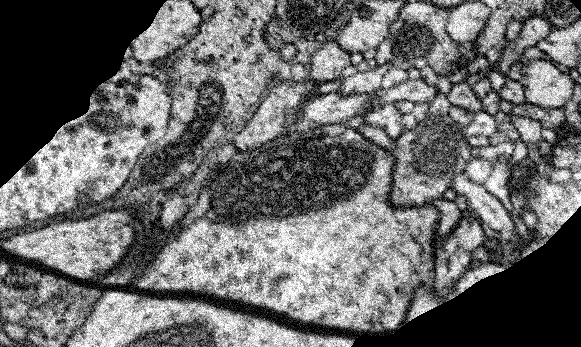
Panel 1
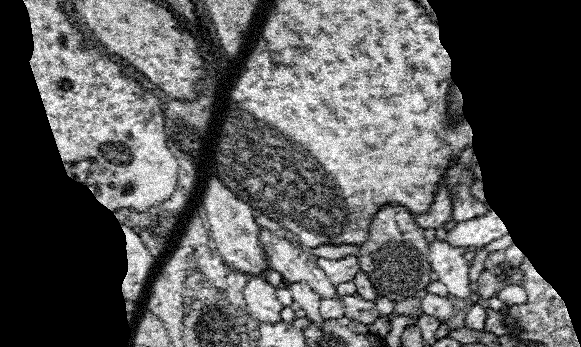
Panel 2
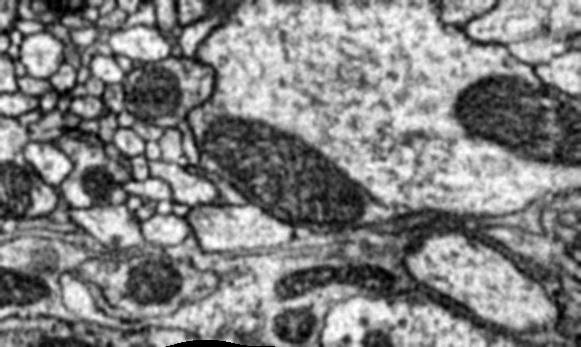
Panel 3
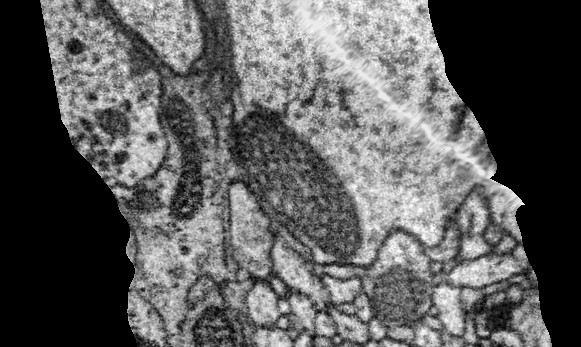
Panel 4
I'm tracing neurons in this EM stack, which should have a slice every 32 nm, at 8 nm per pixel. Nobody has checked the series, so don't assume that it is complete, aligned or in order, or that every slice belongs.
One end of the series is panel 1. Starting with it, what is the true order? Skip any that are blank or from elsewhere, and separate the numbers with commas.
1, 4, 2, 3

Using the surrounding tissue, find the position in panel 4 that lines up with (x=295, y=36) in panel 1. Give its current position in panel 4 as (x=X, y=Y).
(x=220, y=303)

